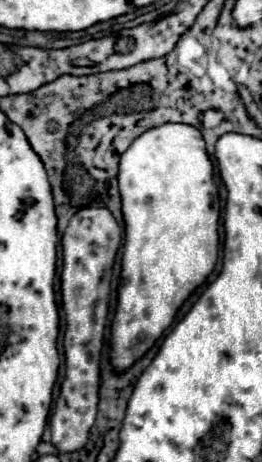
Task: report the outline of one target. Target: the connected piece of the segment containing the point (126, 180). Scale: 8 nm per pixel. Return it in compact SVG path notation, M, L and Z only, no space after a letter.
M163 124L143 132L121 154L119 192L123 206L125 240L121 260L121 284L115 318L111 322L109 356L113 368L123 372L131 368L171 326L177 310L189 294L201 286L213 272L219 250L219 198L213 184L213 162L207 156L203 136L187 124Z

